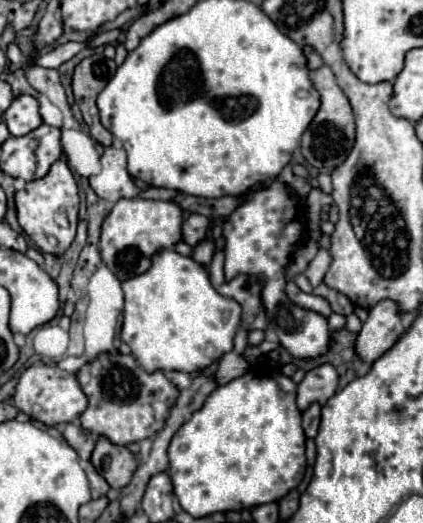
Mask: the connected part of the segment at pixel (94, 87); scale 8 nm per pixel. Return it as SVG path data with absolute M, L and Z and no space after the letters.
M97 53L97 55L91 55L91 57L83 59L75 67L75 75L73 75L75 103L81 107L83 121L89 125L91 137L95 141L99 141L103 147L111 145L113 135L101 125L95 101L97 101L97 95L101 93L101 89L113 77L115 69L117 69L117 65L115 65L113 59L107 59L101 53Z

